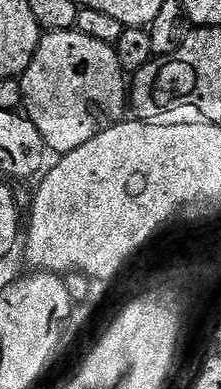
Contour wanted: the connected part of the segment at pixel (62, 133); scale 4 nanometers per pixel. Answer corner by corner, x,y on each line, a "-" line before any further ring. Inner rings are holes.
76,30
47,31
43,35
32,62
20,77
21,99
26,104
25,115
36,126
51,153
65,154
76,150
123,119
122,111
128,108
128,80
122,75
124,69
115,45
96,42
96,38
88,38
88,34
80,34

